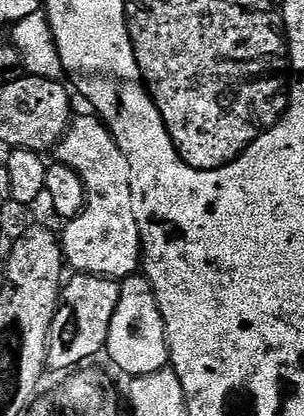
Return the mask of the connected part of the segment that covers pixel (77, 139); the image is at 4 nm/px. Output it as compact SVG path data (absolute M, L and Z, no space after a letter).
M79 113L58 143L56 158L75 170L86 188L85 208L65 223L66 231L60 234L69 269L115 280L139 273L144 255L136 208L132 208L132 168L109 126L93 113Z

